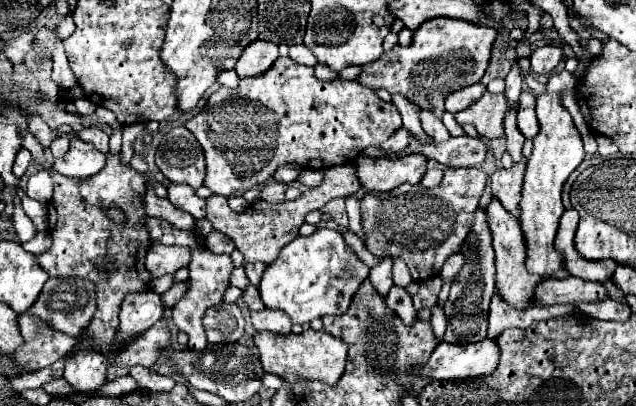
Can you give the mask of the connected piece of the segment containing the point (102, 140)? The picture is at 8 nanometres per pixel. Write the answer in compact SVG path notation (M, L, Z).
M89 126L89 128L83 128L79 132L79 138L85 140L85 142L91 142L95 148L99 148L103 154L109 152L109 136L101 130L101 128L95 128L95 126Z

